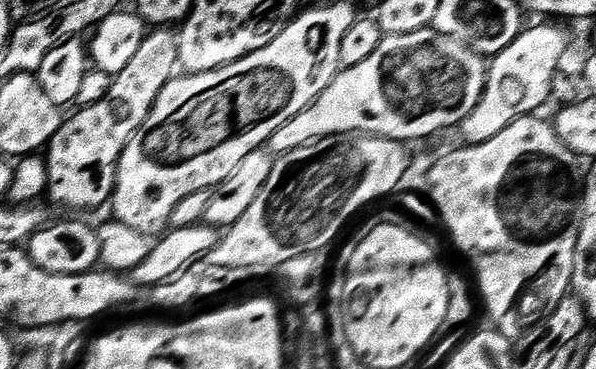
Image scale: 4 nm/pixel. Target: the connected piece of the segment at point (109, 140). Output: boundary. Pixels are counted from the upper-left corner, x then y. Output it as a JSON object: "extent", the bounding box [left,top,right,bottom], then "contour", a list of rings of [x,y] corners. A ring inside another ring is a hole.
{"extent":[45,28,178,210],"contour":[[[171,28],[152,29],[125,70],[114,75],[112,82],[115,83],[104,92],[103,98],[89,103],[64,121],[45,147],[49,172],[46,201],[67,210],[95,210],[110,203],[125,144],[129,144],[133,132],[137,132],[145,116],[149,116],[161,88],[176,77],[178,61],[178,33]]]}

